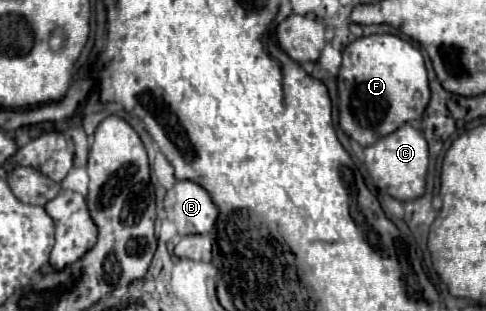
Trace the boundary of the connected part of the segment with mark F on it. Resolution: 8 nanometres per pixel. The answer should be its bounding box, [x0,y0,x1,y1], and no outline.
[338,34,430,148]

